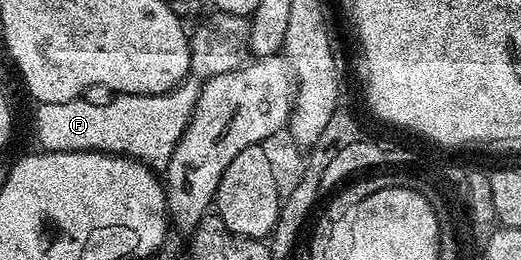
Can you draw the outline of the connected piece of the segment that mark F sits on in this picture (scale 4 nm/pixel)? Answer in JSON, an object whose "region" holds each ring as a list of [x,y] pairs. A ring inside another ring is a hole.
{"region":[[[188,79],[177,88],[161,95],[121,93],[112,96],[105,106],[98,106],[84,99],[69,103],[36,104],[35,133],[39,136],[38,148],[48,153],[114,153],[134,157],[136,161],[142,161],[156,171],[166,170],[169,159],[193,115],[199,90],[200,86],[194,80]]]}

